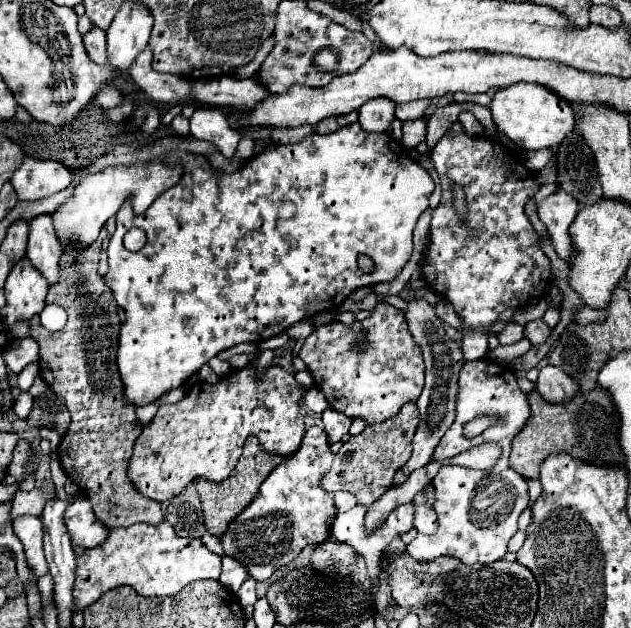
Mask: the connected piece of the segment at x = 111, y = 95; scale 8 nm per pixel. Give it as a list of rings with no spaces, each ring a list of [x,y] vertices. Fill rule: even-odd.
[[[105,87],[101,89],[101,95],[97,95],[97,105],[101,105],[103,109],[113,109],[113,107],[119,107],[123,103],[123,95],[115,89],[115,87]]]

